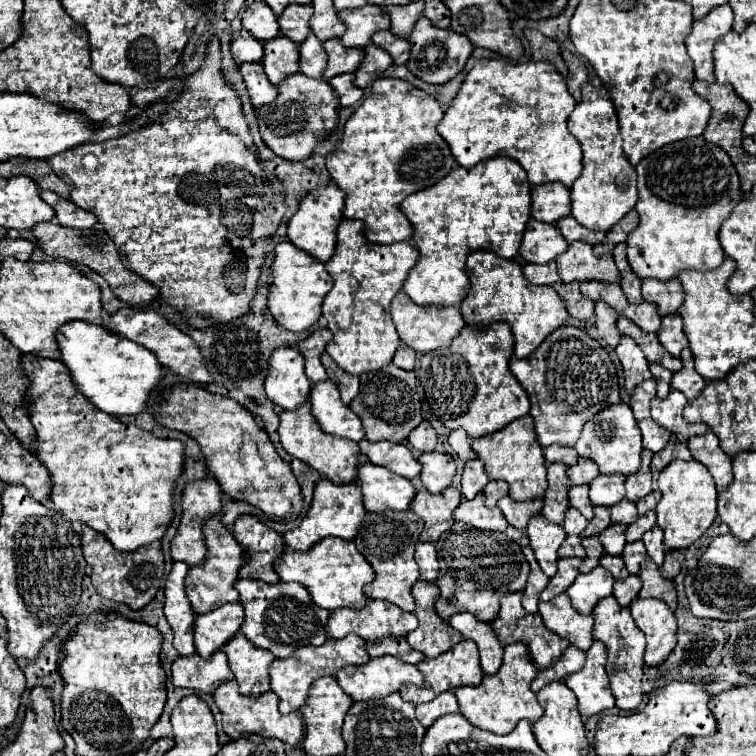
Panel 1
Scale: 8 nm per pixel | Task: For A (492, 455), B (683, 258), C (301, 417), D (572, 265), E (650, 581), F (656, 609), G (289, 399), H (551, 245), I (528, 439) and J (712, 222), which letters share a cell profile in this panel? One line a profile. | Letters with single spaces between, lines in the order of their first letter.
A I
B J
C
D
E
F
G
H

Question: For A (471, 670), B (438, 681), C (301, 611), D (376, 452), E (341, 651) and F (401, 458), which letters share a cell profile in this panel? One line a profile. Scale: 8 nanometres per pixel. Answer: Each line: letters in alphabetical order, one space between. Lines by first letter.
A B
C
D F
E

